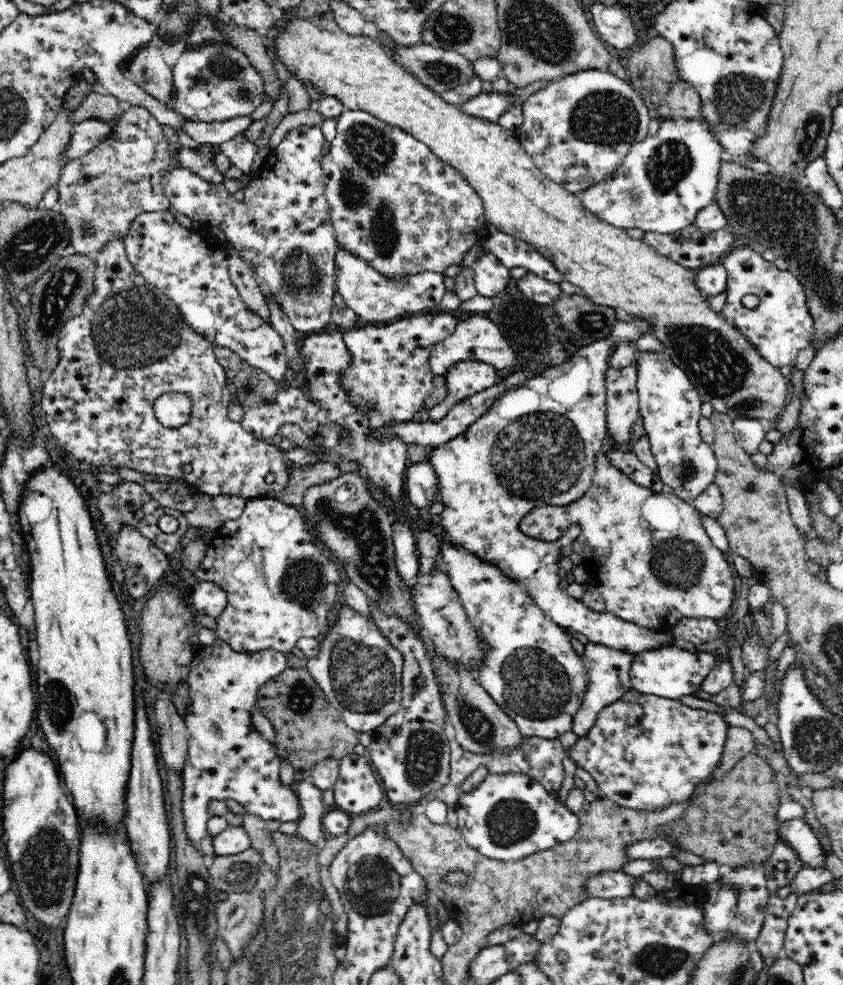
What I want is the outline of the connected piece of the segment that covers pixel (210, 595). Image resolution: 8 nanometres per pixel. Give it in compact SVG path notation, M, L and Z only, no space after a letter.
M200 581L193 586L190 607L195 614L207 614L216 618L227 605L226 592L218 584Z

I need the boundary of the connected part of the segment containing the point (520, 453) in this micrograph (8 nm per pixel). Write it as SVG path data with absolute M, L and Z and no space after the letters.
M631 316L630 320L620 321L617 320L610 332L608 338L600 339L593 341L589 345L582 347L576 351L575 356L572 356L572 359L569 359L565 364L560 364L556 368L548 368L546 372L542 372L540 376L532 377L530 380L524 382L524 384L518 384L518 386L512 386L512 388L506 388L496 400L494 404L491 404L490 410L486 414L482 414L474 424L471 424L468 427L466 432L460 433L456 438L445 442L443 445L435 447L429 450L428 460L432 463L434 470L437 474L438 479L438 491L440 491L440 496L442 496L442 502L444 502L444 510L441 514L435 519L436 523L439 523L443 532L448 536L450 543L456 544L456 546L464 547L464 550L472 552L472 554L478 556L478 558L488 561L500 568L502 574L506 577L512 579L512 582L522 583L524 585L524 590L528 591L528 595L534 599L534 602L544 611L544 615L552 619L554 623L564 627L571 632L580 632L580 634L585 634L588 640L593 643L604 644L606 647L618 649L621 651L630 651L630 653L640 654L646 651L652 651L658 647L667 647L672 645L672 639L674 638L673 633L664 633L657 632L649 628L644 628L638 624L628 622L627 620L622 620L613 614L608 612L596 612L592 609L589 609L581 600L575 599L574 597L566 593L566 589L560 588L560 581L564 573L561 572L559 565L559 558L563 553L566 553L570 549L570 546L573 544L572 540L568 538L559 538L555 541L538 541L534 540L531 536L524 534L519 529L519 524L524 516L528 516L530 511L533 509L538 509L544 506L560 506L566 507L567 505L572 504L580 500L585 494L586 491L592 486L592 479L595 475L595 466L594 460L596 460L596 454L601 452L602 444L604 438L606 438L607 432L607 388L605 387L606 380L605 376L611 371L609 367L609 359L613 348L620 341L628 341L630 343L636 344L639 336L644 333L651 333L651 326L645 318L636 318Z

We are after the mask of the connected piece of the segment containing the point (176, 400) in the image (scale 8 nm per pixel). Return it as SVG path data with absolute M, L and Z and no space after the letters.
M168 392L158 396L152 406L154 415L166 428L180 428L191 417L191 400L180 392Z

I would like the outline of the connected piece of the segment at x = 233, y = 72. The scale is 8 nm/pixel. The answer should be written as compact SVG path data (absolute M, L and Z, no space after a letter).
M224 40L206 42L204 46L190 46L178 57L173 72L172 98L167 105L184 119L194 121L227 121L238 116L251 116L262 104L265 88L260 74L250 64L248 57Z

